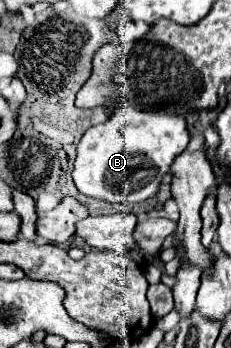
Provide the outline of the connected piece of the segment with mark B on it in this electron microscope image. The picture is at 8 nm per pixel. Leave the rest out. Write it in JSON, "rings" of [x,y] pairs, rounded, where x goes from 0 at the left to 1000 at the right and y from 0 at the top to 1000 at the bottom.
{"rings":[[[554,296],[519,302],[468,348],[390,365],[355,388],[312,491],[320,532],[355,560],[433,578],[615,583],[684,560],[701,509],[814,411],[823,376],[797,336],[606,319]]]}

